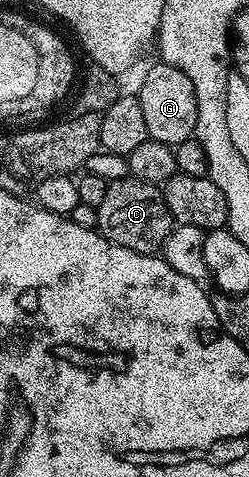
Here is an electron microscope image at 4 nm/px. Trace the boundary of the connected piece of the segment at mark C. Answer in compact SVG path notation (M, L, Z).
M126 178L114 180L107 186L107 195L96 208L98 214L97 231L110 244L118 244L127 250L146 254L160 253L165 239L175 227L172 214L167 210L165 193L156 184Z

